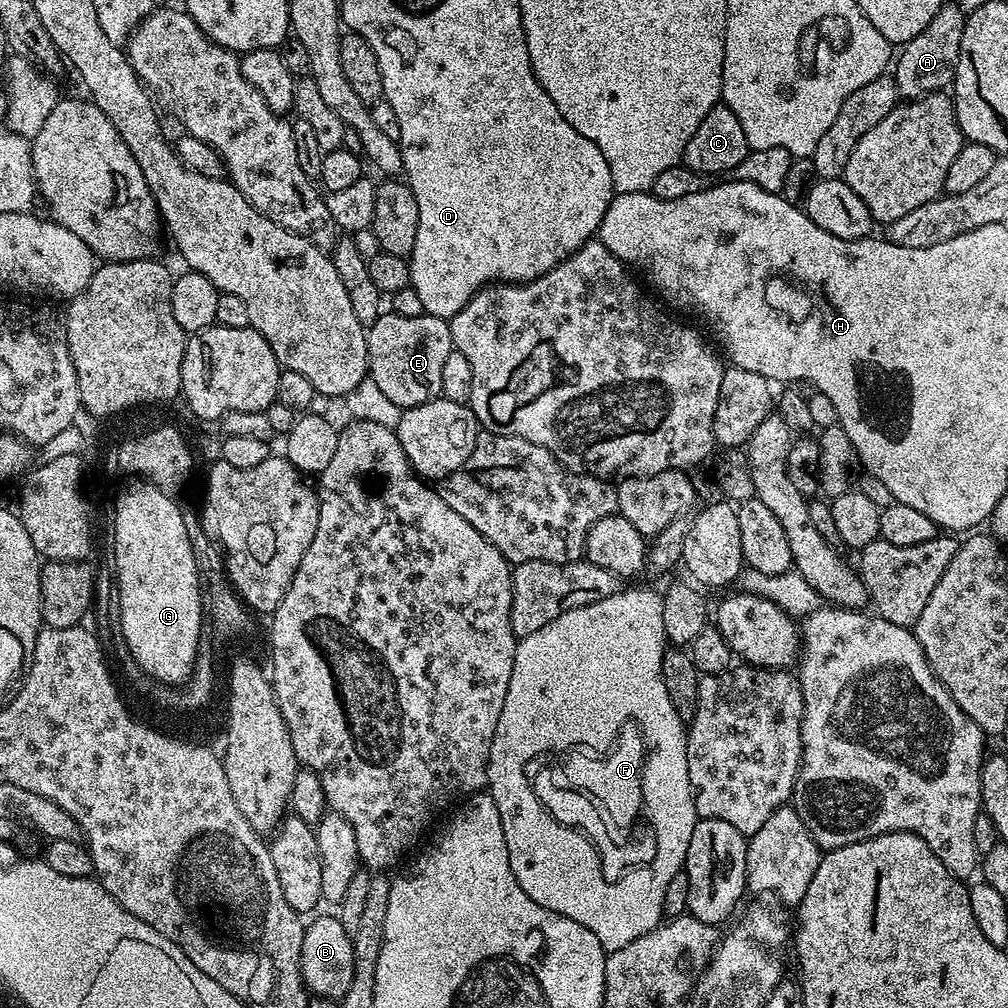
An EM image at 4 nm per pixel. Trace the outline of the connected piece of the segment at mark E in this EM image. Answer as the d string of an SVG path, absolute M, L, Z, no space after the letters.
M388 310L367 329L368 376L402 409L425 404L442 393L442 369L453 352L449 321L443 316L402 318Z

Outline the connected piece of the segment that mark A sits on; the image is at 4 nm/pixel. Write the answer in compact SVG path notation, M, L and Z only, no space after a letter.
M945 2L928 27L901 47L892 76L903 99L919 99L932 92L943 91L953 83L966 20L959 3Z

